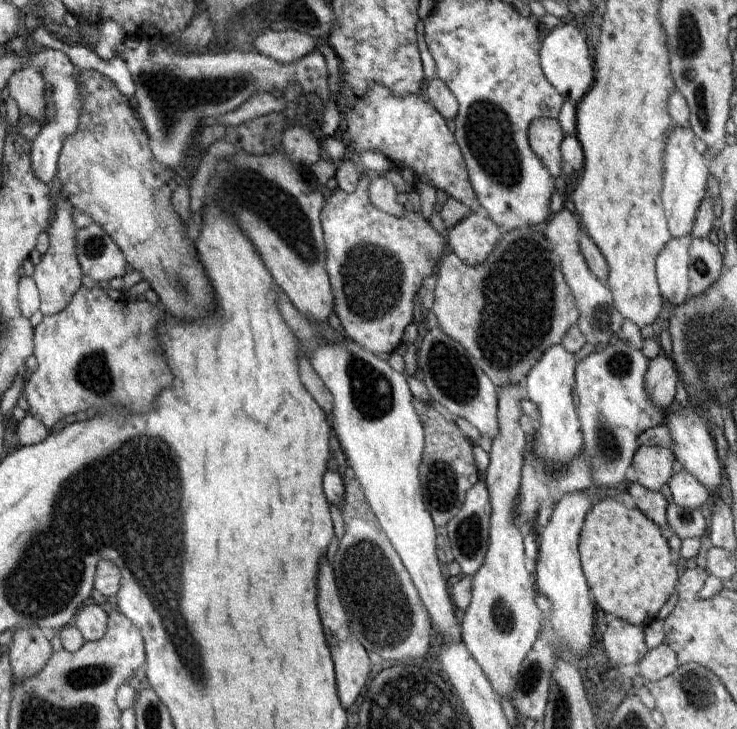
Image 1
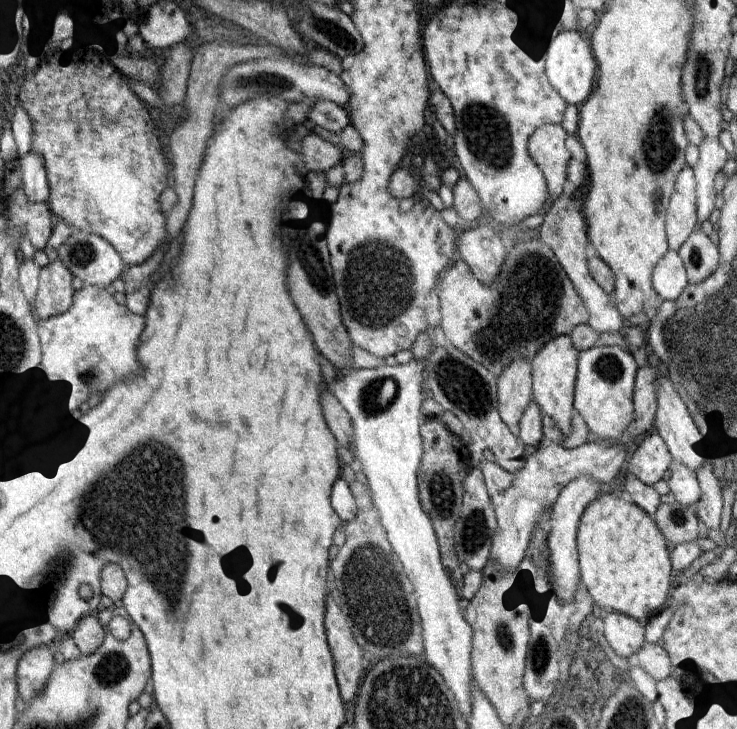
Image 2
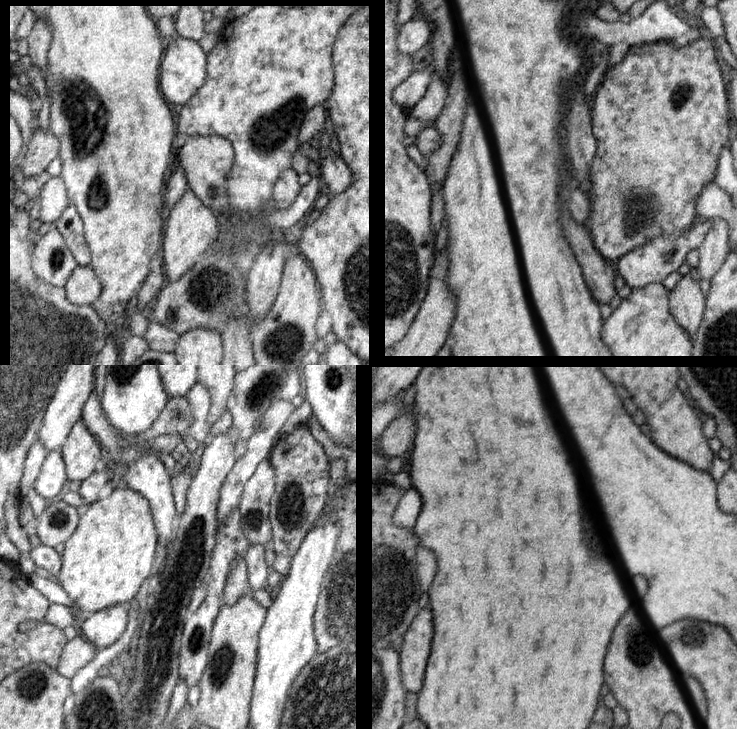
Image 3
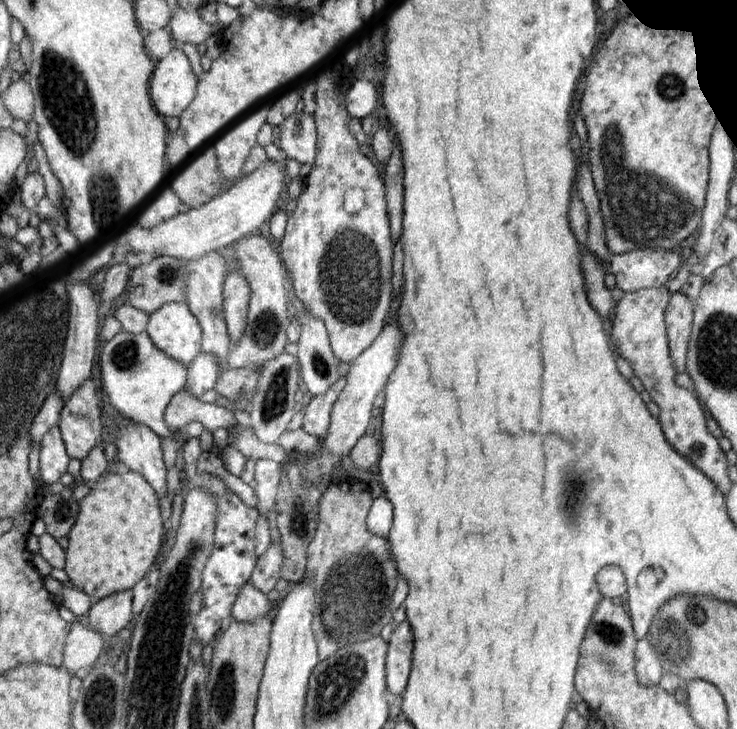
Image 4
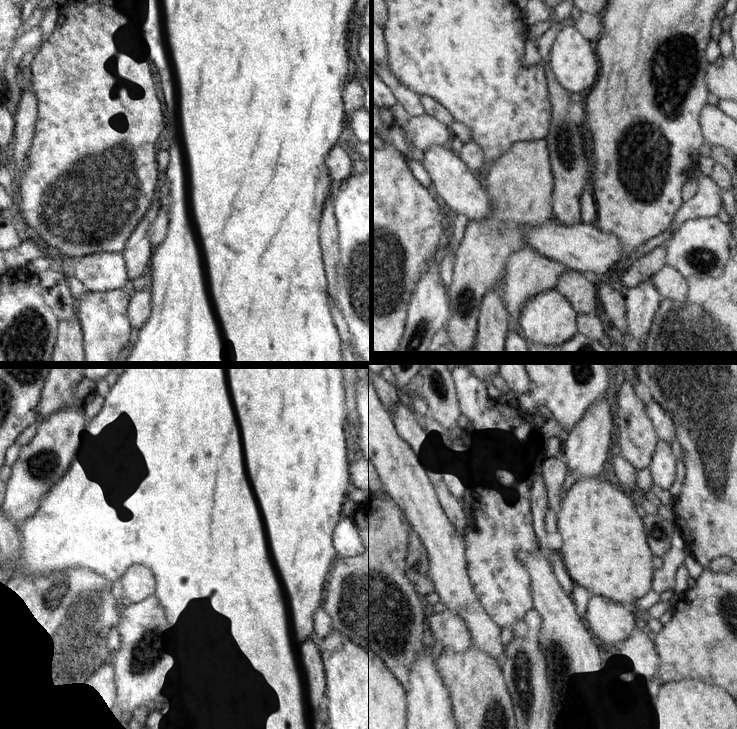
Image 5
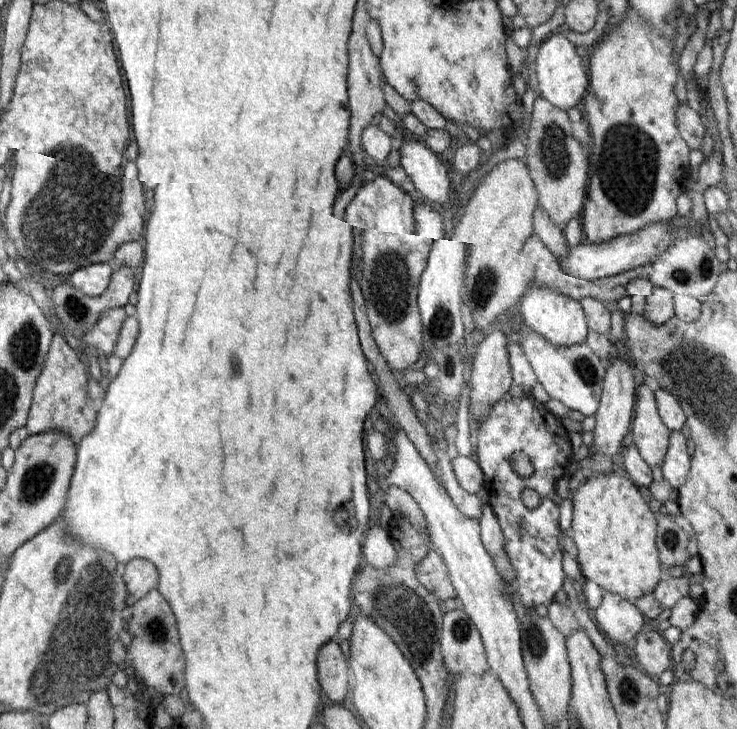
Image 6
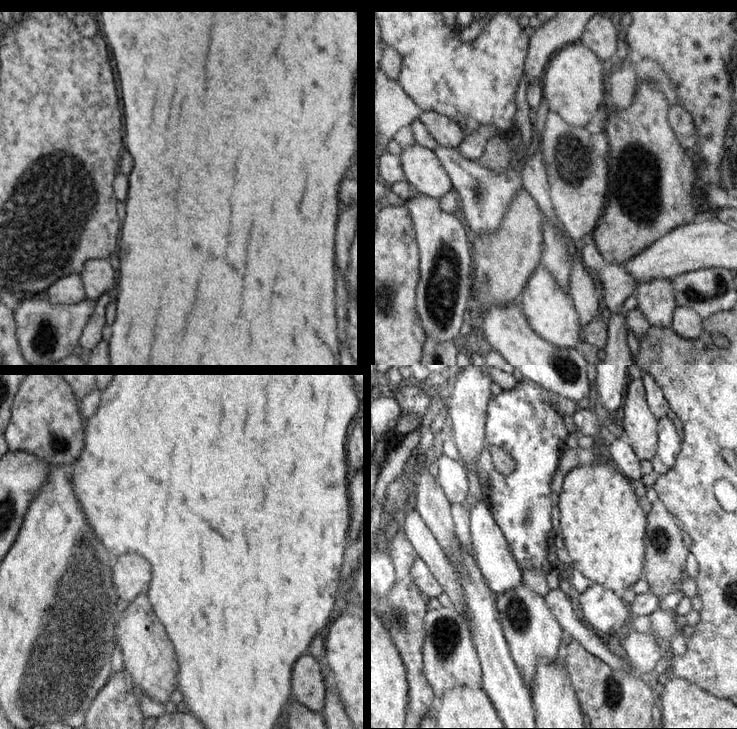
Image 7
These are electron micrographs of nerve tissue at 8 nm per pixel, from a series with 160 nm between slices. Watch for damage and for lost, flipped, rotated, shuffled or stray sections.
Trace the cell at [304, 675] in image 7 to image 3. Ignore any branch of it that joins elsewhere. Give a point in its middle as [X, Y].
[415, 650]

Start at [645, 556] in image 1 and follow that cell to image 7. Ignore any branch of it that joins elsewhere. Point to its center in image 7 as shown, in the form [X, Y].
[604, 528]

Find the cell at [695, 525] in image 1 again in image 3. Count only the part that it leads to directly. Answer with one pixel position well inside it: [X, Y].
[58, 522]

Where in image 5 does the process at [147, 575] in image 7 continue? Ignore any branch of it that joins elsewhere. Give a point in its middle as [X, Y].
[139, 584]

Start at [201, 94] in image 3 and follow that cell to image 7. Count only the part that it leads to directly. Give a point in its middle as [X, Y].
[478, 81]

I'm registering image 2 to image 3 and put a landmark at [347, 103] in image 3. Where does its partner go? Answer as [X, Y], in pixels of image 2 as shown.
[409, 102]

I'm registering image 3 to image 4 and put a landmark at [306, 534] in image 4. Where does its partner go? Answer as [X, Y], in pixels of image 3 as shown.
[305, 536]

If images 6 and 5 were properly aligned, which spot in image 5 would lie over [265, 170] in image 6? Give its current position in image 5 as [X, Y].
[262, 171]

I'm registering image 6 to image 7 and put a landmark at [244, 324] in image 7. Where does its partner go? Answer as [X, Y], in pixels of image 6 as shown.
[266, 314]

